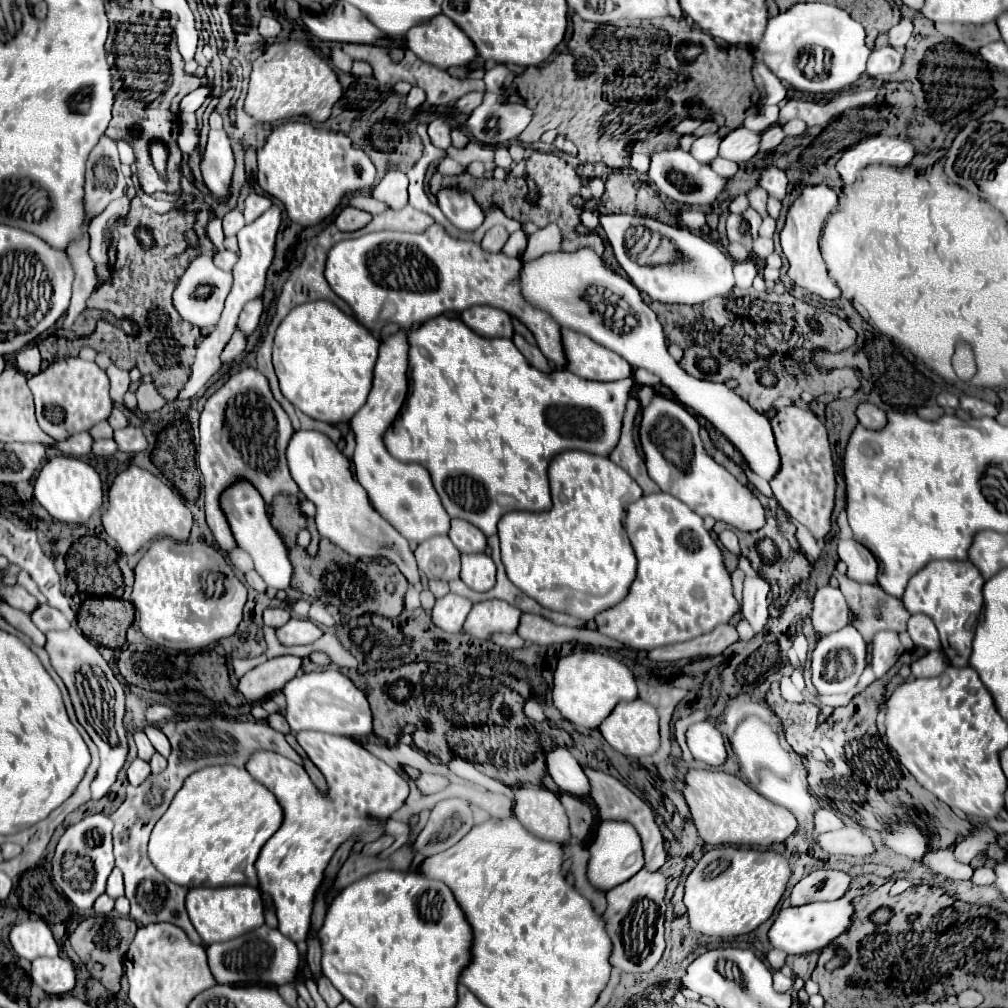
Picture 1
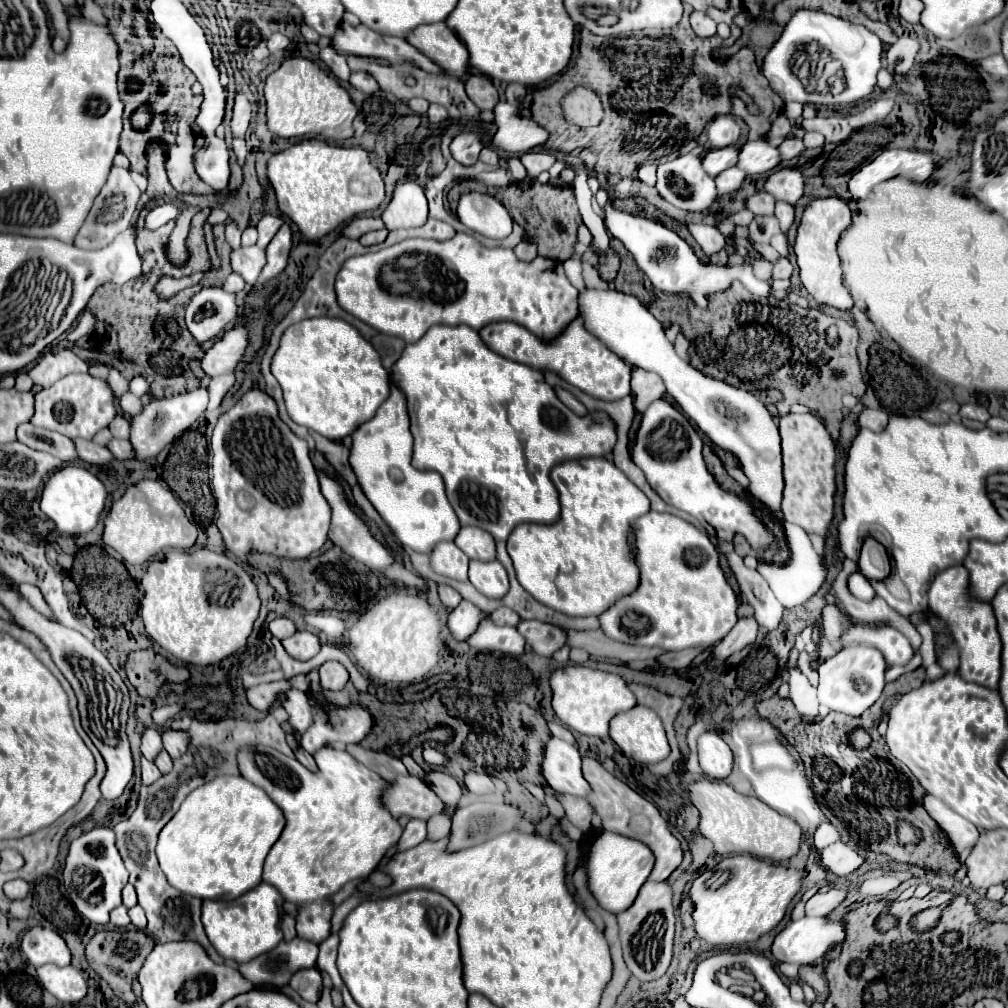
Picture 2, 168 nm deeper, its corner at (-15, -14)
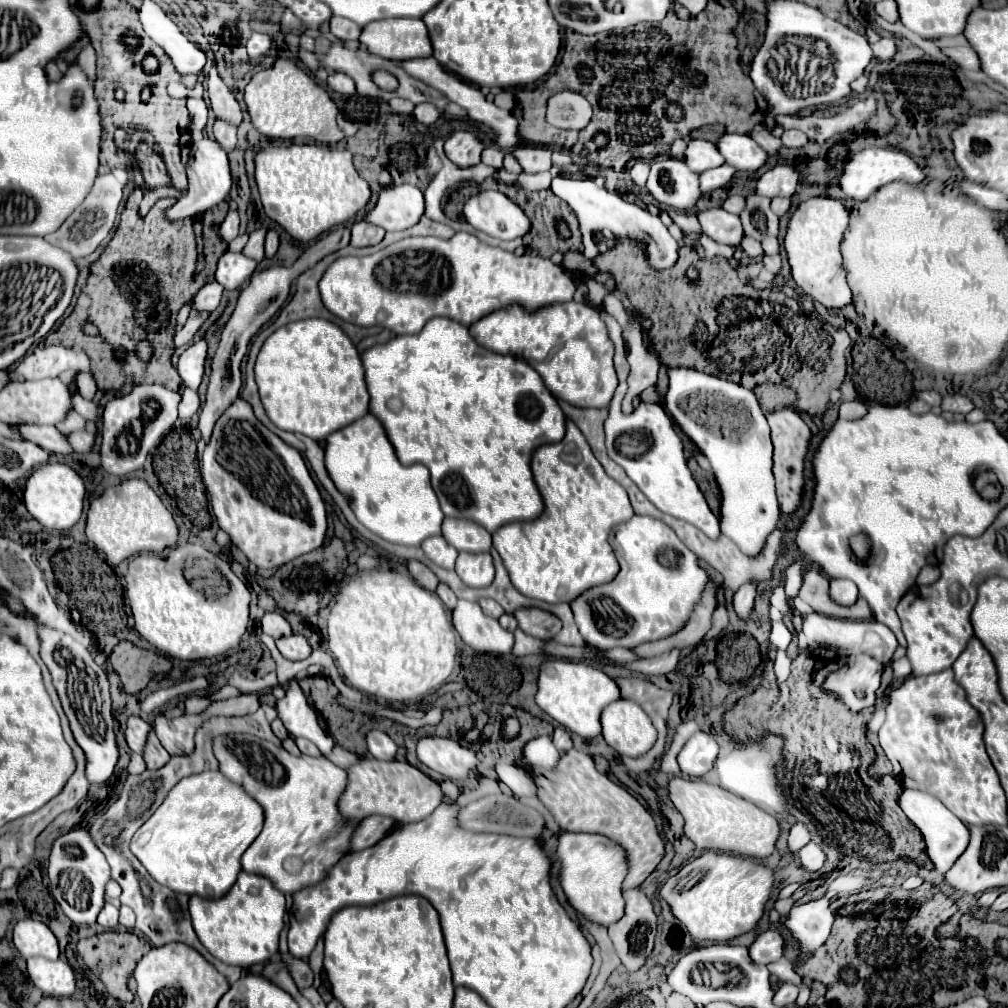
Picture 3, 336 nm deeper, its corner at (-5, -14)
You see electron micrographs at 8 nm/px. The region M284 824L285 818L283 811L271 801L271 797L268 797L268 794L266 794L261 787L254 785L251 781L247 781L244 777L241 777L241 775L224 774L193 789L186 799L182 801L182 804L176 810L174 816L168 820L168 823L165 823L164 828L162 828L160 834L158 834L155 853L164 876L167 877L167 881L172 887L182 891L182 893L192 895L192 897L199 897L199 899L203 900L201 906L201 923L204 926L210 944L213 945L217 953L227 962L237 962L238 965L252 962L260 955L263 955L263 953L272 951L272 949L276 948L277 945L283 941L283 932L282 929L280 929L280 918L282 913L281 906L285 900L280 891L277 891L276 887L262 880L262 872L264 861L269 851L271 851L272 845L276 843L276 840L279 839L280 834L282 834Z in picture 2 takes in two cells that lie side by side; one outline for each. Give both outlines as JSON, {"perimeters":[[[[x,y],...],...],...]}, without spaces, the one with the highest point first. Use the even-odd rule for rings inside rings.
{"perimeters":[[[[220,775],[212,781],[207,781],[204,785],[200,785],[193,789],[191,793],[182,801],[180,807],[176,810],[174,816],[165,823],[164,828],[160,830],[158,834],[157,845],[155,848],[156,857],[159,861],[160,868],[164,876],[167,877],[168,883],[172,887],[192,895],[192,897],[199,897],[201,900],[233,900],[237,897],[241,897],[244,893],[250,891],[256,885],[259,885],[262,880],[262,872],[264,861],[271,851],[272,845],[279,839],[280,834],[284,829],[285,818],[283,811],[271,801],[271,797],[268,797],[261,787],[254,785],[251,781],[247,781],[241,775]]],[[[261,880],[259,885],[233,900],[203,900],[201,923],[217,953],[227,961],[243,964],[256,960],[283,941],[280,929],[282,903],[285,900],[276,887]]]]}

